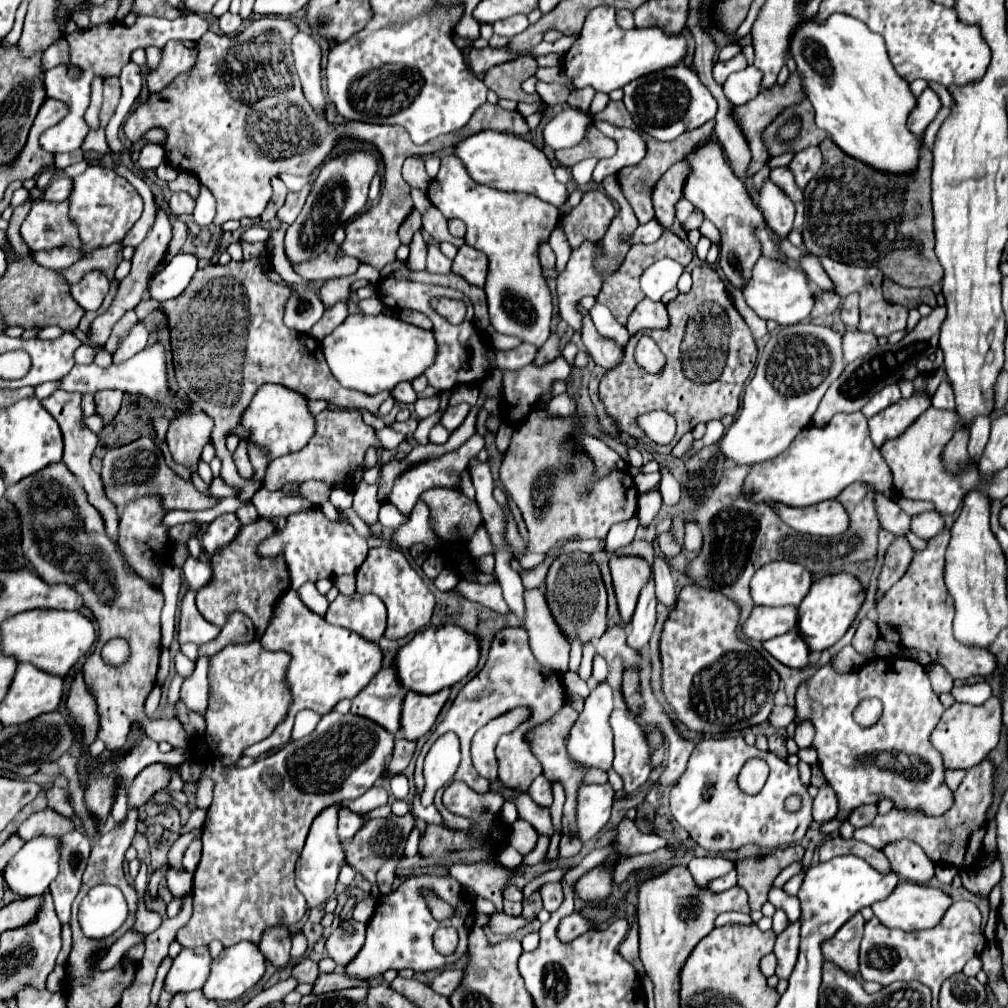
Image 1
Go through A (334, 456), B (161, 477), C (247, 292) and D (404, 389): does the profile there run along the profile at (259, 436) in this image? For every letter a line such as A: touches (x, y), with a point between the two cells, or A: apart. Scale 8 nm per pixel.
A: touches (299, 449)
B: apart
C: touches (267, 383)
D: apart

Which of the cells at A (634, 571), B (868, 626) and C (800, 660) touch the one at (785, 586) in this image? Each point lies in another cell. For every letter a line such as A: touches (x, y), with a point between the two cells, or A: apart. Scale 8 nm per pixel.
A: apart
B: apart
C: apart

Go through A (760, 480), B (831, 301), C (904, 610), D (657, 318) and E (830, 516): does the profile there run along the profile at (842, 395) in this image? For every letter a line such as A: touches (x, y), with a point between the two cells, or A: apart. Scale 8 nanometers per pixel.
A: touches (832, 418)
B: apart
C: apart
D: apart
E: apart

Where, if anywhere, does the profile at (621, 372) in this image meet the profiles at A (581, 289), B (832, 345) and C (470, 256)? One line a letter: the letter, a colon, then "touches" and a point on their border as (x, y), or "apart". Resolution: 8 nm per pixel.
A: apart
B: touches (741, 398)
C: apart

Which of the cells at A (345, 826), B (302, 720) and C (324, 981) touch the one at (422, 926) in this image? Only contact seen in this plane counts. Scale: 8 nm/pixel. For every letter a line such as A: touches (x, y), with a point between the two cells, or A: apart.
A: apart
B: apart
C: touches (355, 978)

